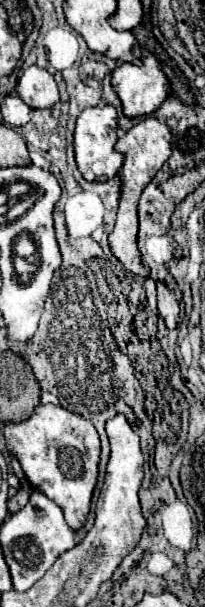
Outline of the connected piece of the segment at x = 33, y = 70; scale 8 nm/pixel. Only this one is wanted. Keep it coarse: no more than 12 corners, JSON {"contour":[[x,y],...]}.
{"contour":[[36,65],[24,69],[18,97],[32,109],[54,107],[54,77]]}

